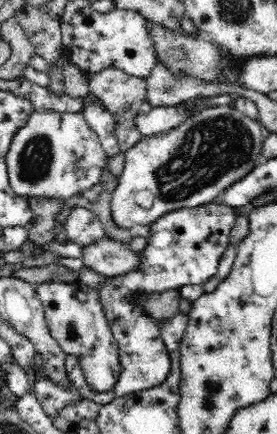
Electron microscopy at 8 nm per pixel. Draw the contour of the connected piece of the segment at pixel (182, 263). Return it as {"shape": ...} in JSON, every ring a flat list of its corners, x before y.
{"shape":[[212,202,176,209,148,224,151,234,147,238,146,248,139,253,140,264,124,276,106,276,103,288,98,289,105,319,118,343,122,367,114,388,108,392,96,392,85,379,79,357,66,356,64,368,68,379,84,399,105,405,127,394,157,387,166,380,171,371,170,355,162,340,158,322,140,308,140,298,154,292,180,290,186,285,204,285,208,282,216,275,218,262,231,243,230,231,236,217,234,208]]}

